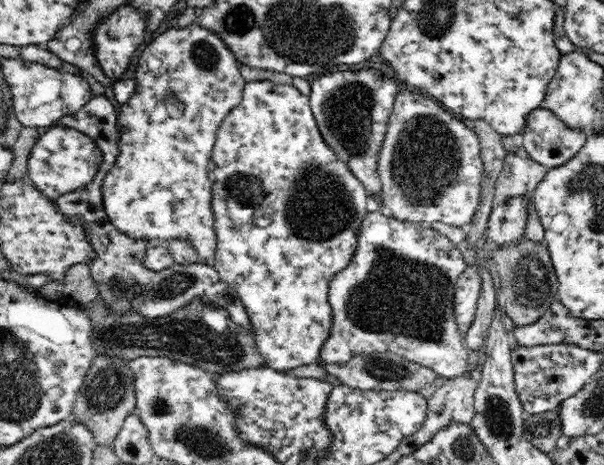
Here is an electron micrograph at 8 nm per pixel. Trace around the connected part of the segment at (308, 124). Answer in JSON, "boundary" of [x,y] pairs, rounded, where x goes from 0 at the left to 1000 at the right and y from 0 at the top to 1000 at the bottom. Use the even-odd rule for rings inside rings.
{"boundary":[[[449,172],[409,176],[401,196],[401,215],[369,254],[359,284],[349,335],[348,378],[353,394],[349,452],[354,458],[356,542],[353,574],[374,613],[392,628],[412,686],[421,699],[421,738],[435,763],[442,789],[474,800],[497,787],[520,783],[528,774],[538,740],[550,716],[550,656],[545,654],[545,606],[558,585],[570,583],[584,559],[591,538],[591,499],[598,473],[609,460],[609,406],[579,370],[578,355],[563,348],[553,327],[533,299],[530,275],[518,249],[512,206],[487,183],[454,181]]]}

